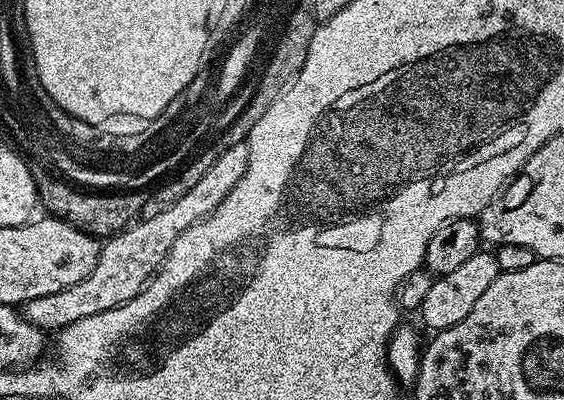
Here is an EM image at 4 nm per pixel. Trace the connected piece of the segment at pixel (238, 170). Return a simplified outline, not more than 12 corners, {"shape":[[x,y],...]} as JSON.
{"shape":[[244,142],[168,209],[107,239],[85,279],[22,306],[59,332],[118,308],[246,172]]}

